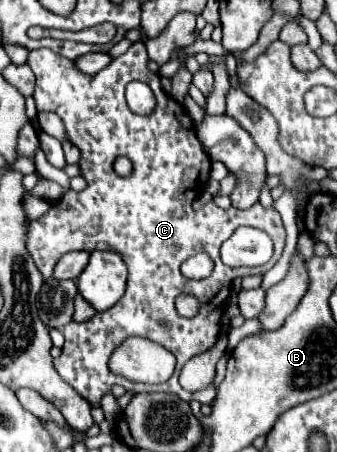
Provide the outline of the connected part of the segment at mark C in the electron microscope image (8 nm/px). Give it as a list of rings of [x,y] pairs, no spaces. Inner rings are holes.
[[[143,42],[131,44],[131,48],[123,56],[115,58],[95,76],[79,72],[71,64],[71,60],[47,48],[31,50],[27,64],[37,78],[33,92],[37,110],[55,112],[61,116],[71,144],[81,150],[81,176],[87,182],[85,190],[67,192],[59,202],[51,204],[51,210],[43,218],[29,222],[27,250],[33,256],[43,278],[51,278],[59,258],[73,250],[113,250],[121,254],[123,262],[129,268],[127,292],[113,308],[109,308],[107,312],[97,312],[87,322],[71,322],[63,328],[65,346],[61,350],[61,356],[53,360],[55,370],[93,406],[99,406],[101,396],[107,394],[113,384],[121,384],[131,392],[173,392],[187,402],[199,400],[201,404],[211,404],[215,398],[215,388],[209,386],[201,392],[187,392],[179,386],[179,372],[187,360],[201,352],[207,352],[217,342],[223,316],[217,312],[229,298],[233,278],[265,274],[279,260],[285,248],[285,228],[279,212],[275,208],[265,210],[261,204],[255,204],[251,210],[235,210],[233,220],[225,220],[225,210],[191,208],[191,202],[197,198],[197,194],[201,194],[201,188],[207,186],[211,160],[207,158],[207,154],[203,154],[199,140],[195,138],[195,130],[191,128],[193,122],[185,108],[161,90],[159,76],[147,68],[147,50]],[[131,80],[141,80],[149,84],[149,88],[153,88],[153,94],[157,98],[157,108],[153,114],[133,114],[125,104],[125,86]],[[119,156],[127,156],[133,162],[133,174],[127,178],[115,176],[113,172],[113,162]],[[239,226],[259,228],[273,240],[275,252],[265,266],[239,270],[229,268],[221,262],[219,248],[225,238],[229,238]],[[197,252],[205,252],[215,262],[211,278],[191,280],[181,274],[181,264]],[[179,294],[191,294],[199,298],[199,316],[187,320],[177,314],[175,298]],[[129,336],[149,338],[173,352],[173,356],[177,358],[177,368],[165,384],[137,384],[107,370],[109,356]]]

